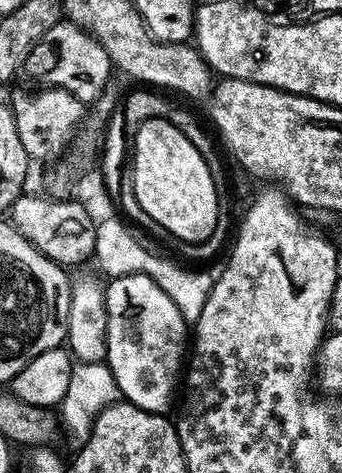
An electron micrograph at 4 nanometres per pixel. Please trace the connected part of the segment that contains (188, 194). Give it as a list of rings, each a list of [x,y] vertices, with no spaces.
[[[163,119],[144,121],[137,124],[135,131],[138,132],[132,135],[132,182],[136,201],[144,209],[146,219],[159,223],[168,234],[182,239],[183,244],[207,242],[211,238],[209,235],[218,227],[220,192],[204,157],[200,157],[196,145],[192,145],[176,125]]]

